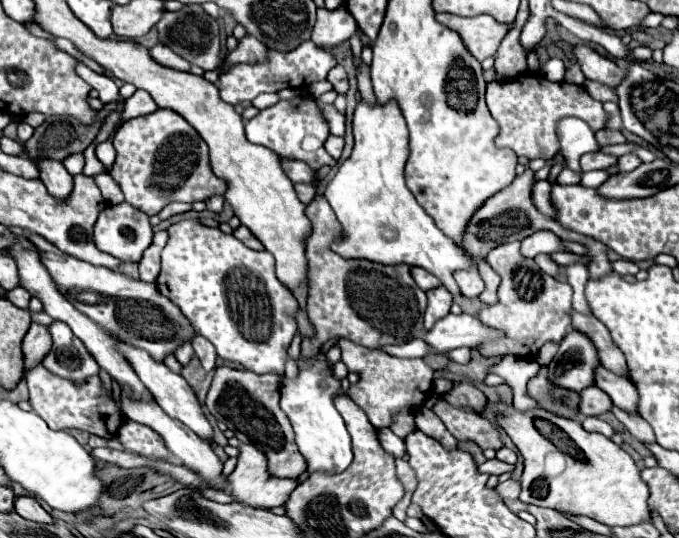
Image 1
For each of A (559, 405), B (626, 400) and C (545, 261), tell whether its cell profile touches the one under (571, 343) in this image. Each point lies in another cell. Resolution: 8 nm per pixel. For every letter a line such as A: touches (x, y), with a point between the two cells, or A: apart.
A: touches (558, 384)
B: touches (595, 374)
C: apart

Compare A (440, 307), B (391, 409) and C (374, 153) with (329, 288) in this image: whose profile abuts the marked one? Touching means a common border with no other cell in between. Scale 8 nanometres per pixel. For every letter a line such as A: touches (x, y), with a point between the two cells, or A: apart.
A: touches (424, 312)
B: touches (360, 344)
C: touches (344, 237)

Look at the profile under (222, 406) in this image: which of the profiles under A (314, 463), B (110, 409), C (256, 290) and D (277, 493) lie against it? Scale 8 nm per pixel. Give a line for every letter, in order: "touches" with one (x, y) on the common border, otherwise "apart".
A: touches (291, 426)
B: apart
C: touches (263, 373)
D: touches (266, 462)

